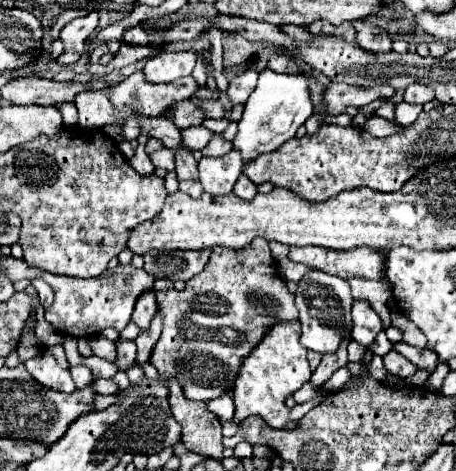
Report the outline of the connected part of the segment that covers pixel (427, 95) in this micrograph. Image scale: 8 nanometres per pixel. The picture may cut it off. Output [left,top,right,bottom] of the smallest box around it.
[404,83,434,105]

